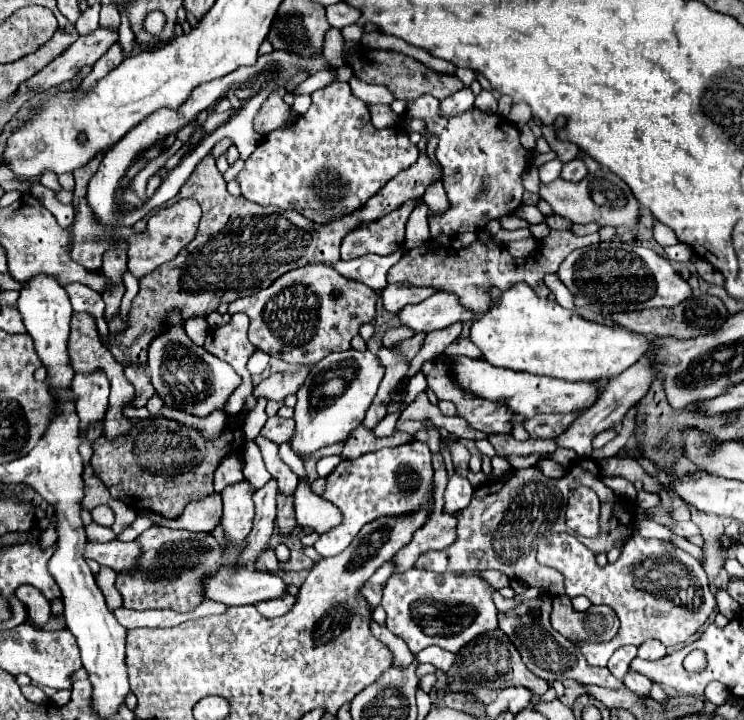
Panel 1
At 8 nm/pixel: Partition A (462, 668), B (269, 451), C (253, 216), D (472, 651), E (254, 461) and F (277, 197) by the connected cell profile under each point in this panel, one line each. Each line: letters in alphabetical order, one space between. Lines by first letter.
A D
B
C
E
F

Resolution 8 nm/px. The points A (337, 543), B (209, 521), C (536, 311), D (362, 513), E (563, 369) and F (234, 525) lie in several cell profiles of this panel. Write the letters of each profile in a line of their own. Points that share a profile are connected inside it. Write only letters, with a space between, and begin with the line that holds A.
A D
B
C E
F

